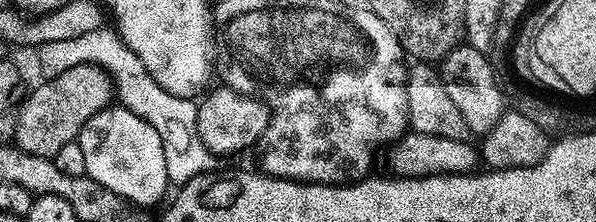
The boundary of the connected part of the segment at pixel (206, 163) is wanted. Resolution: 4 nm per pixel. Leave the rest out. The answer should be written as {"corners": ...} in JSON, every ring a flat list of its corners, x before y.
{"corners":[[103,26,92,30,92,34,80,34,80,38,68,38,68,42,48,42,37,49,38,60,42,63,42,76,49,78,56,74,64,74,64,70,72,70,72,66,94,64,110,76,116,100,121,107,132,110,144,122,148,122,160,134,160,142,164,142,164,158,168,162,168,178,170,184,181,186,192,178,202,176,205,172,213,172,219,167,219,157,210,152,204,142,200,142,198,133,198,104,185,96,168,94,148,74,144,62,136,58,134,51,125,43,122,36,113,27]]}

